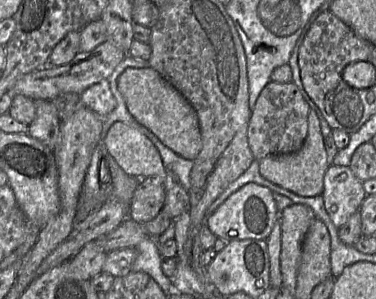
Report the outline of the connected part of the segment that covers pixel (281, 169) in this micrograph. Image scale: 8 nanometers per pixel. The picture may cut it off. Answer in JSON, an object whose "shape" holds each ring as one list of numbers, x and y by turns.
{"shape":[[312,110,308,121,307,137,299,151,293,154,268,156,259,161,259,173,264,179,302,197,322,194,324,175,331,165,327,158,320,120]]}

